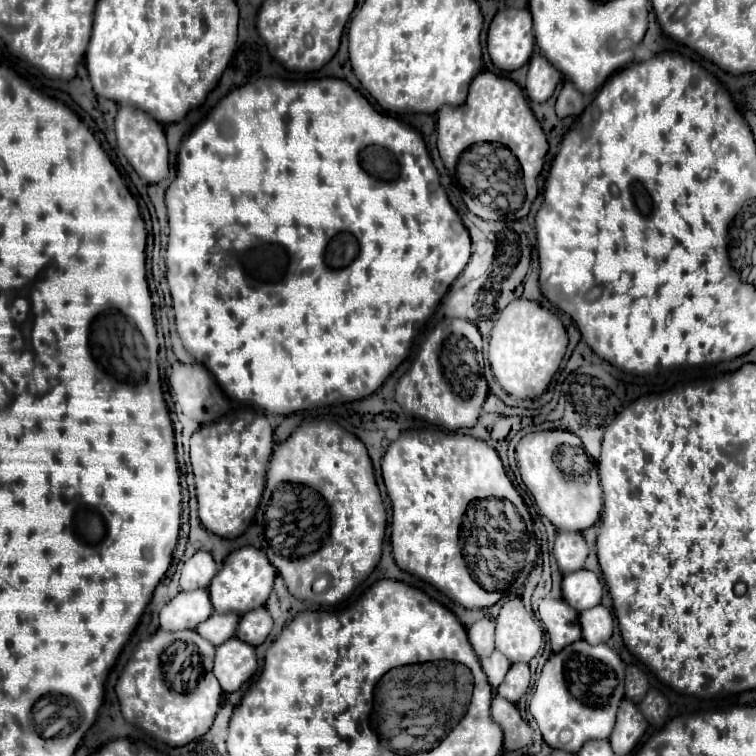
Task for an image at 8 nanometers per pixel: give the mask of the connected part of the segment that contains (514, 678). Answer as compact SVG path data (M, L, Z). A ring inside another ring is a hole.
M514 663L510 667L506 679L498 687L498 695L508 699L510 703L518 703L518 699L526 693L528 685L530 685L530 669L528 669L528 665L526 663Z

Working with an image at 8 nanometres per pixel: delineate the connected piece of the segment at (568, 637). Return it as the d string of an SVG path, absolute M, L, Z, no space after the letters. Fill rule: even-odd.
M552 597L542 599L538 609L538 619L542 621L544 629L550 635L554 653L582 639L582 631L578 625L578 611L566 605L564 599L552 599Z

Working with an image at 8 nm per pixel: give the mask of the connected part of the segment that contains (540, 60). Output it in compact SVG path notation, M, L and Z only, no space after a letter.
M534 53L528 65L528 79L526 79L526 93L532 101L536 103L544 103L548 101L554 91L556 85L560 83L560 73L558 69L546 61L546 57L542 57L540 53Z

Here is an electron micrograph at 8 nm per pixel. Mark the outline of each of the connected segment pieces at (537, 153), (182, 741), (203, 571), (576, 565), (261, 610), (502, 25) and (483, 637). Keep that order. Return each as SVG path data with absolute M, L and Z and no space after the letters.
M482 71L474 77L470 85L470 93L464 105L452 107L444 105L437 112L437 149L448 171L455 172L460 153L474 145L474 143L502 143L506 145L520 161L524 171L524 187L526 187L526 201L518 213L509 213L508 220L519 220L528 215L533 201L538 195L536 179L544 167L544 157L548 153L546 135L534 117L522 89L508 77L498 77L490 71Z
M158 629L136 647L116 683L124 719L170 747L182 747L202 737L222 701L222 687L212 673L214 653L216 647L196 631Z
M196 551L180 571L180 587L182 591L194 591L200 587L208 587L218 567L208 551Z
M566 531L558 533L554 543L554 557L564 575L582 569L588 557L588 547L584 537L580 533L566 533Z
M258 607L258 609L248 611L248 613L244 613L240 617L240 625L238 625L236 637L256 647L256 645L266 641L270 631L272 631L272 617L266 611L266 607Z
M508 7L498 11L488 29L488 55L502 71L516 71L534 51L532 17L528 9Z
M480 619L468 629L468 639L478 657L488 657L494 651L494 621Z

